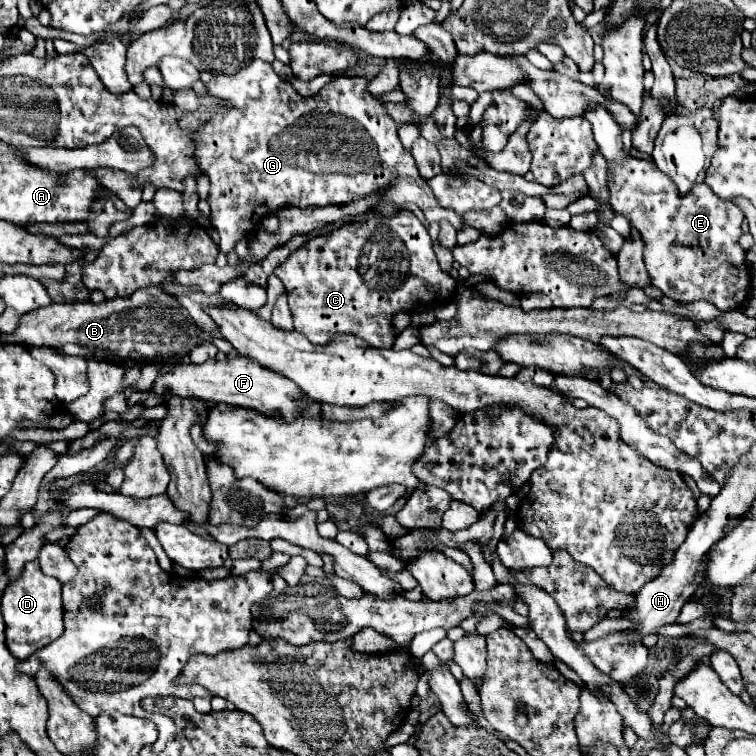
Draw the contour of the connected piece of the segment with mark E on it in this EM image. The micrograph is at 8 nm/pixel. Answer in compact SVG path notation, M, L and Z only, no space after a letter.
M587 109L585 119L591 121L593 137L599 145L601 155L609 161L613 167L613 179L609 181L611 191L611 207L613 211L625 215L629 223L641 233L645 241L645 265L653 279L653 285L663 291L663 295L675 299L677 303L693 303L693 301L709 301L715 307L723 311L741 309L749 295L749 281L751 281L751 269L747 265L745 249L739 245L741 237L741 221L743 213L741 209L731 203L719 199L705 183L693 185L687 195L679 195L677 185L669 181L659 169L655 169L649 161L639 161L631 155L625 155L621 151L621 127L605 109Z

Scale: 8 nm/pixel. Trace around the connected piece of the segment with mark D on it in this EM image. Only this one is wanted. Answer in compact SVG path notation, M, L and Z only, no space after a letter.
M39 561L25 565L25 573L3 591L1 611L5 619L7 647L19 661L25 661L33 651L53 643L63 633L63 605L61 605L61 583L47 577L39 569Z

